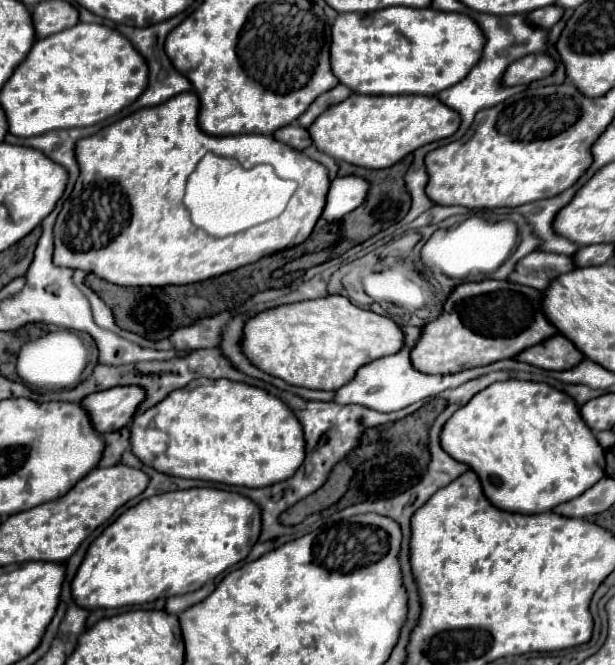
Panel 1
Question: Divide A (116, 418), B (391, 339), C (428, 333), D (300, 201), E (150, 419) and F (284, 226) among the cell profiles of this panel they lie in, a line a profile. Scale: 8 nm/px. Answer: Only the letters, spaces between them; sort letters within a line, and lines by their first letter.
A
B
C
D F
E

